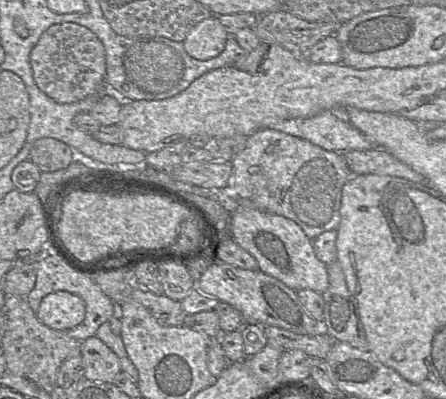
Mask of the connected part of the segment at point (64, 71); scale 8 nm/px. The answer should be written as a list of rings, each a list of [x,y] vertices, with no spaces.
[[[66,22],[50,26],[31,50],[30,64],[38,88],[57,103],[70,104],[89,96],[104,96],[105,49],[99,38],[82,25]]]

